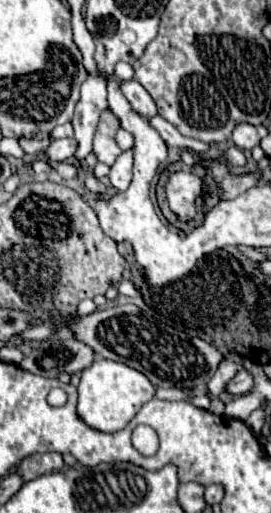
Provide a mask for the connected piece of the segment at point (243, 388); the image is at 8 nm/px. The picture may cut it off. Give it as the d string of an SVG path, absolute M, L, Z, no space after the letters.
M240 371L226 387L228 393L232 395L244 395L254 387L254 375L250 371Z

